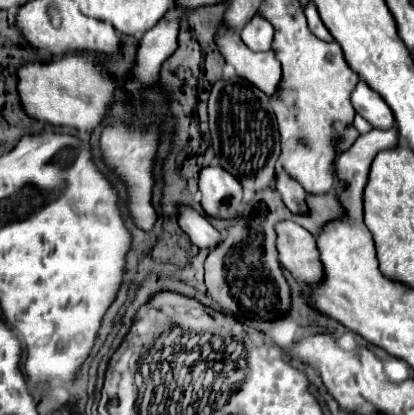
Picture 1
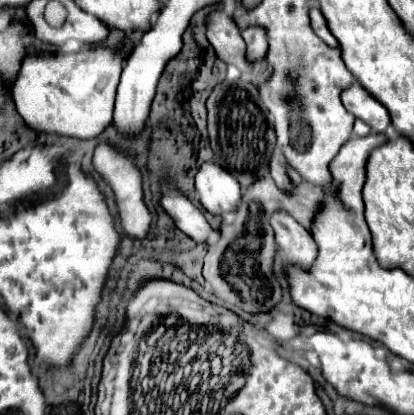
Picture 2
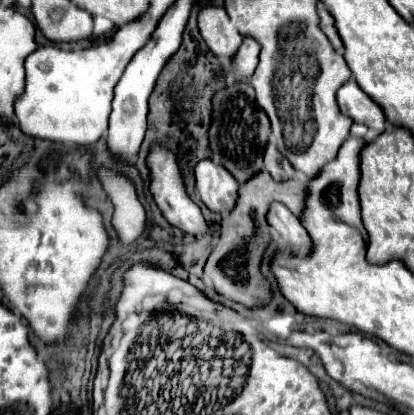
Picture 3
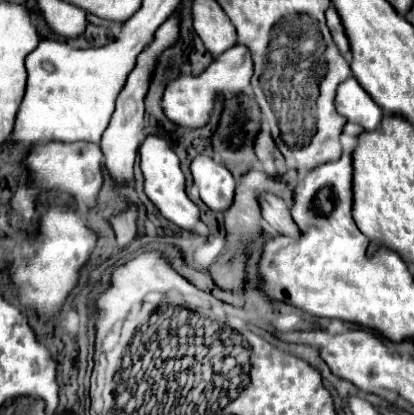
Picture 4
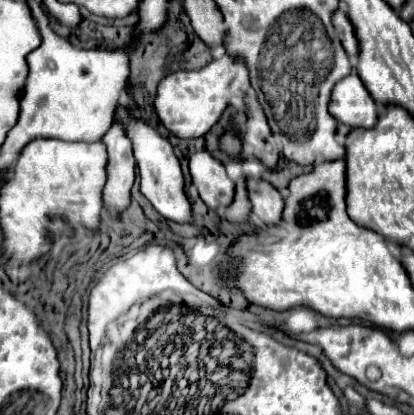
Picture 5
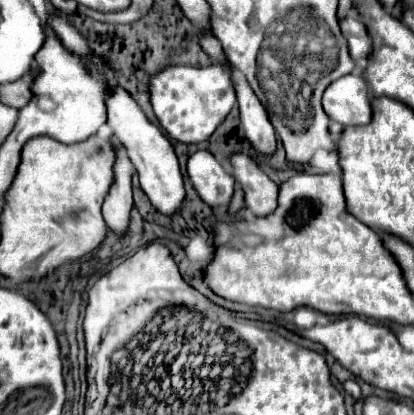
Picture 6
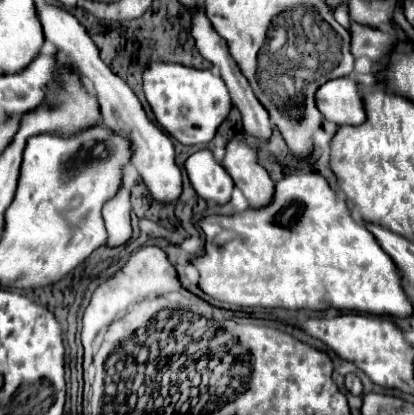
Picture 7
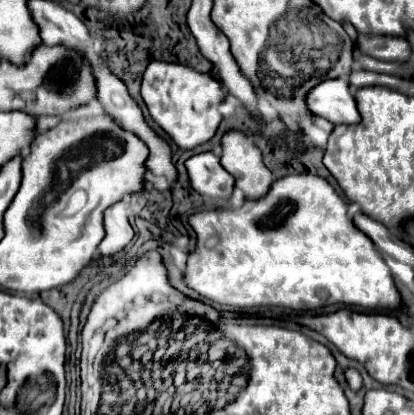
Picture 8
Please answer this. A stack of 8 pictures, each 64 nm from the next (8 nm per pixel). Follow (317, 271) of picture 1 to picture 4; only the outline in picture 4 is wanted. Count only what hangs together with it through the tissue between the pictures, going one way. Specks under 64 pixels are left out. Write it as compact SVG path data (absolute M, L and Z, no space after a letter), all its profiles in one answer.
M266 194L260 204L262 204L262 218L270 226L274 226L274 230L278 230L278 234L290 236L290 238L300 236L300 228L296 228L296 222L292 222L290 206L282 198Z

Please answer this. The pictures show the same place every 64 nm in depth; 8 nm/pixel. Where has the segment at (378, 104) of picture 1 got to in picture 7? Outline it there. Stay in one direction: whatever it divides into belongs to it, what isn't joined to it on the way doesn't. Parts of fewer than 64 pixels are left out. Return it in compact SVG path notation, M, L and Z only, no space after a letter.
M352 76L326 82L316 94L316 104L324 118L336 122L338 126L342 124L358 126L366 120L362 92Z

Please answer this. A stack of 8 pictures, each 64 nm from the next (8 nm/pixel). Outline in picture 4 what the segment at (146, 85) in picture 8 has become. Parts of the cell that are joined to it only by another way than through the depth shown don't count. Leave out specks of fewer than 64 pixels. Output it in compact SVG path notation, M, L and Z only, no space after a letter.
M246 46L230 48L220 58L216 58L204 74L200 74L200 76L180 76L180 78L168 82L168 86L164 90L164 98L162 98L162 108L164 108L166 116L178 126L186 126L186 128L204 126L210 118L212 104L218 98L218 94L220 92L238 94L238 92L246 90L250 86L252 72L254 72L254 64L252 64L250 50Z

